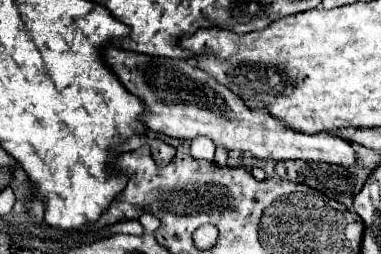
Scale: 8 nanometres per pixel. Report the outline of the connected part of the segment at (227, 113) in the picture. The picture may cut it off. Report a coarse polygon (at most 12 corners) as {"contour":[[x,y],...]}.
{"contour":[[119,46],[149,130],[261,160],[351,168],[351,142],[287,130],[199,70]]}

